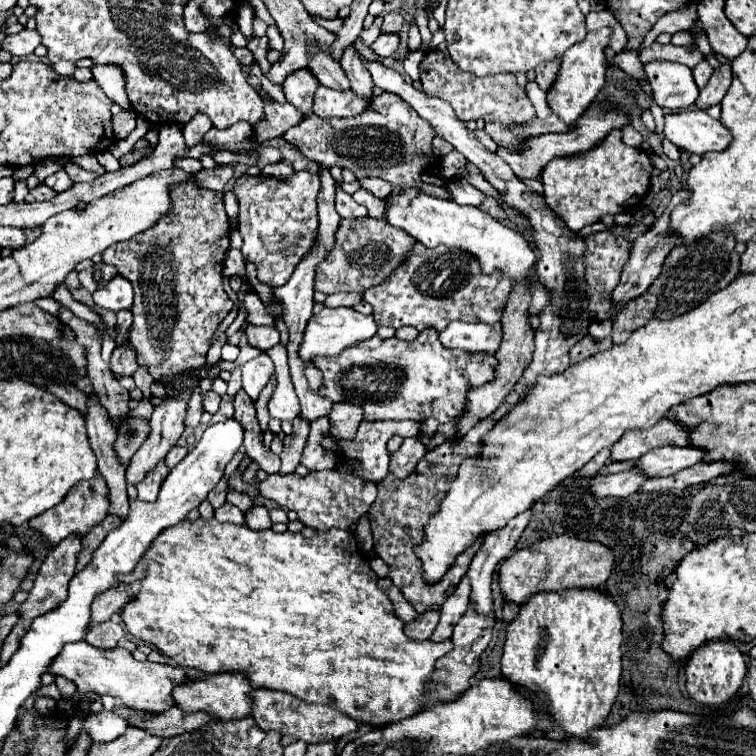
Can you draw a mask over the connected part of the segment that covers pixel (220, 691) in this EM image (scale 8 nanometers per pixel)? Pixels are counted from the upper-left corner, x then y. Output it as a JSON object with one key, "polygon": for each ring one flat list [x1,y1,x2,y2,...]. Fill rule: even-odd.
{"polygon":[[214,674,214,676,204,676,198,680,188,680,180,686,176,686,176,690,172,690,172,698,174,698,174,706,180,706,180,710,192,714,192,712,206,712,212,718,218,720,240,720,244,716,248,716,252,712,252,700,248,698,248,692,252,690,252,686,248,684,248,680,242,674]]}

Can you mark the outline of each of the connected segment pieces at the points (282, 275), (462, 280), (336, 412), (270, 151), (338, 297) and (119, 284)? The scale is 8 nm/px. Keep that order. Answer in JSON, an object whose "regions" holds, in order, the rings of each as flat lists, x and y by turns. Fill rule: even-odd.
{"regions":[[[302,170,294,172,292,178,272,176,240,176,234,184,234,194,240,202,240,234,244,240,242,256,252,262,258,272,258,280,272,288,282,286,292,276,294,266,310,254,318,238,318,212,316,196,320,180,316,174]],[[416,244,386,282,364,292,364,300,372,304,378,326,414,326,422,332,426,328,444,330,452,320,486,324,498,322,510,288,512,282,508,282,508,278,500,278,500,274,480,274,472,254,452,252,444,246,430,250]],[[352,402,334,404,330,410,330,434,336,438,354,438,356,426,360,426,364,410]],[[262,146,260,152,258,152,257,167,260,171,266,166,266,164,274,164,274,162,280,162,282,156,280,156,280,150,274,148,274,146]],[[334,294,334,296,328,296,324,300,324,306,328,308,338,308,338,306,354,306,356,302,362,300,362,294]],[[116,276,102,290,96,290,92,294,92,298,94,298,94,304,100,308,120,312,120,310,128,310,132,306,134,292,132,292,132,284,126,278]]]}

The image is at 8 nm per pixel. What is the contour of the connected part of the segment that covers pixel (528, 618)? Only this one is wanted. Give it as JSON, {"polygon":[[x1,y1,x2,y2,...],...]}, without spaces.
{"polygon":[[562,590,534,594,518,612,518,618,508,626,502,676,514,688,524,688,534,694,544,694,548,700,548,714,558,722,562,732,570,738,590,740,590,730,600,728,616,702,620,674,622,674,622,616,616,604,598,590]]}

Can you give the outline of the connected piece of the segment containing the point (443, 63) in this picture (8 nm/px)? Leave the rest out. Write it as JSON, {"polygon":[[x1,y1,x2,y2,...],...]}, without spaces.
{"polygon":[[438,48,424,54,420,62,420,82,426,94,438,96,452,104,456,116,464,122,468,122,470,118,482,118,486,122,484,130,492,136,498,146,518,146,524,138,514,136,510,130,516,124,522,124,536,116,532,102,528,100,526,92,516,84,514,74,496,74,488,78,476,78,474,74,470,76,452,62,448,52,442,52]]}

